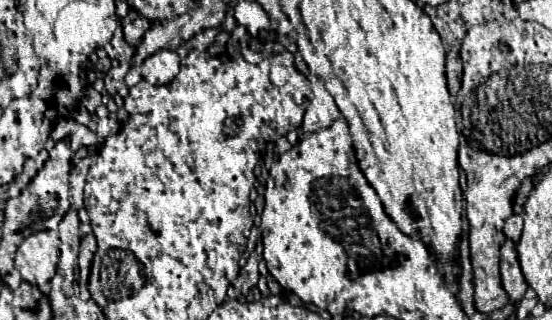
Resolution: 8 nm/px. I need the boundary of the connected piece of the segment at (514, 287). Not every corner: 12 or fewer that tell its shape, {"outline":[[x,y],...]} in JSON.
{"outline":[[509,239],[499,245],[501,285],[517,303],[527,283]]}

